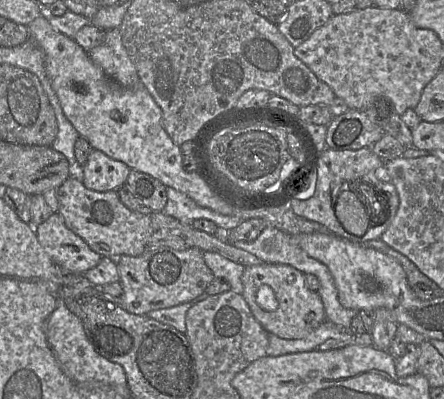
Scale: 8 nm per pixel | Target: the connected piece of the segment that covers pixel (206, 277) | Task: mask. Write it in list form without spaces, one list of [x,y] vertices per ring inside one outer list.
[[[167,246],[147,248],[138,256],[108,257],[117,265],[122,294],[120,306],[136,315],[147,315],[152,310],[170,308],[192,301],[202,294],[214,280],[214,275],[203,259],[203,251],[188,247],[176,250]]]

